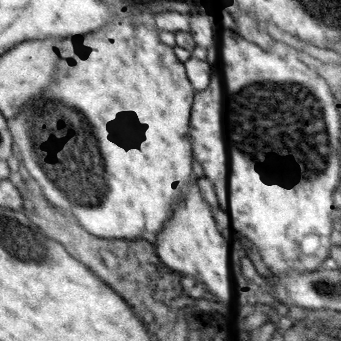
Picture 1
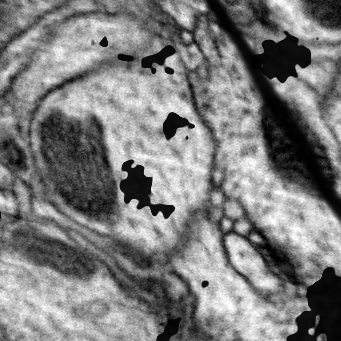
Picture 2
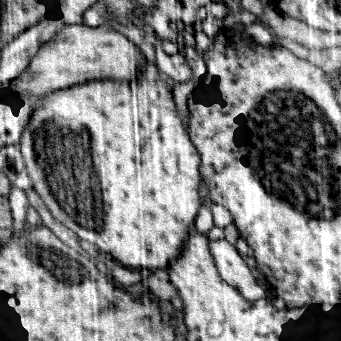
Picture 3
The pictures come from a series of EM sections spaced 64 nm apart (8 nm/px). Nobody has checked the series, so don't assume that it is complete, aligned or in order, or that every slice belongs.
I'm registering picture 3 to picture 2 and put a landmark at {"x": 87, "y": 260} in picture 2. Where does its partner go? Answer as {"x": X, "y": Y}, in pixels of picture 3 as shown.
{"x": 79, "y": 266}

